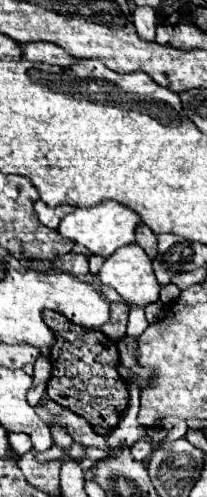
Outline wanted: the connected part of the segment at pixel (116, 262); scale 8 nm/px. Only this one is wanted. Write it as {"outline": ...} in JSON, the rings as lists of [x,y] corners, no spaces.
{"outline":[[[137,243],[119,247],[107,257],[97,279],[137,307],[145,307],[159,299],[161,287],[153,275],[151,259]]]}

